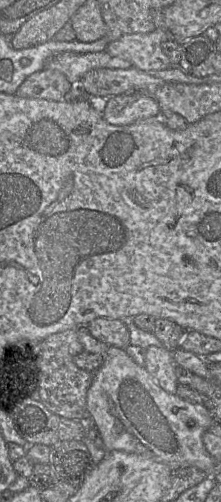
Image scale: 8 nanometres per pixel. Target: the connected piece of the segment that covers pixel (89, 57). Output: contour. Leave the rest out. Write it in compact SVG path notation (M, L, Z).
M106 51L94 53L62 52L55 55L45 65L45 69L56 70L66 76L73 85L88 71L96 68L126 69L132 67L125 59L111 56Z

